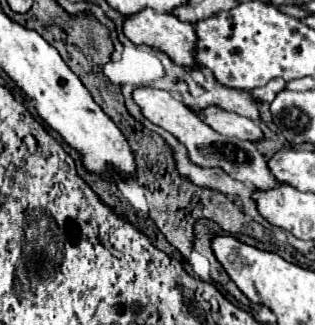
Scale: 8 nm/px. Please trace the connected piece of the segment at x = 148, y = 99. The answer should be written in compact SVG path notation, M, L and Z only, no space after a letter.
M140 87L140 89L134 91L134 99L140 105L146 119L164 127L166 131L176 135L188 147L190 159L196 165L200 165L200 167L220 167L232 179L250 183L256 189L262 189L262 191L268 191L270 187L278 187L280 181L270 173L270 169L266 167L266 163L268 163L266 157L256 149L256 145L252 141L240 141L240 139L216 133L212 127L202 123L202 119L198 119L198 115L194 111L190 111L182 101L174 99L168 91L160 91L160 89L152 89L152 87Z

